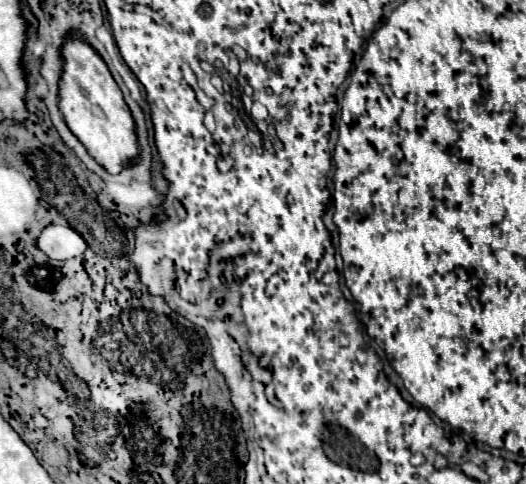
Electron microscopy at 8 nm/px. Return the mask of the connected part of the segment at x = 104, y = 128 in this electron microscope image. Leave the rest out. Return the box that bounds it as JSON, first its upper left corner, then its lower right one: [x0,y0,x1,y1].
[59,38,141,174]

